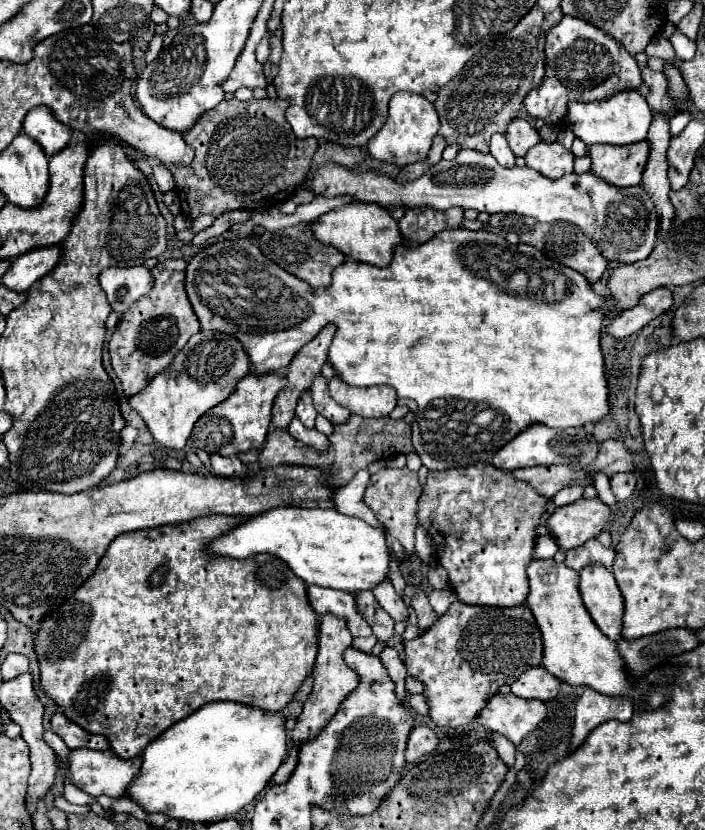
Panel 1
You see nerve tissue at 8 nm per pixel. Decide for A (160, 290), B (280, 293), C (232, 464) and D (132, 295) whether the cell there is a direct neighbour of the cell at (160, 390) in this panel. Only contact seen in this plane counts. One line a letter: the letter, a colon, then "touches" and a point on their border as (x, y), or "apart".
A: touches (166, 366)
B: touches (235, 338)
C: apart
D: apart

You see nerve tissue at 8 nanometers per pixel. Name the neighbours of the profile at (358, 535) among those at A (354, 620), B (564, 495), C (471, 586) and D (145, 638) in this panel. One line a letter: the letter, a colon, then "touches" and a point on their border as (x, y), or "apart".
A: touches (332, 588)
B: apart
C: apart
D: touches (253, 555)

